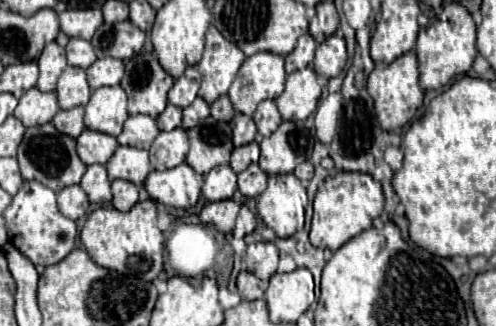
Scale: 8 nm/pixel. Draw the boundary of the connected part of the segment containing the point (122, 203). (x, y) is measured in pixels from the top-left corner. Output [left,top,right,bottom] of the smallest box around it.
[112,180,138,210]

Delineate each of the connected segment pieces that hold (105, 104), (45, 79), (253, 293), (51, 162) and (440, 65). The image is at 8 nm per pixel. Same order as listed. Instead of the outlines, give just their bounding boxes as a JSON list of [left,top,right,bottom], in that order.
[[84,86,126,136],[36,42,68,92],[238,272,262,300],[16,124,86,192],[416,2,478,90]]

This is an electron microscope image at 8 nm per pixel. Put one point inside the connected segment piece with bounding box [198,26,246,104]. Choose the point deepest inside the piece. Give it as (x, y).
(219, 65)

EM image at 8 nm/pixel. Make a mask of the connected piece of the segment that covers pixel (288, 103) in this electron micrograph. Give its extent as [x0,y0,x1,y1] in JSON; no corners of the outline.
[276,68,322,120]

